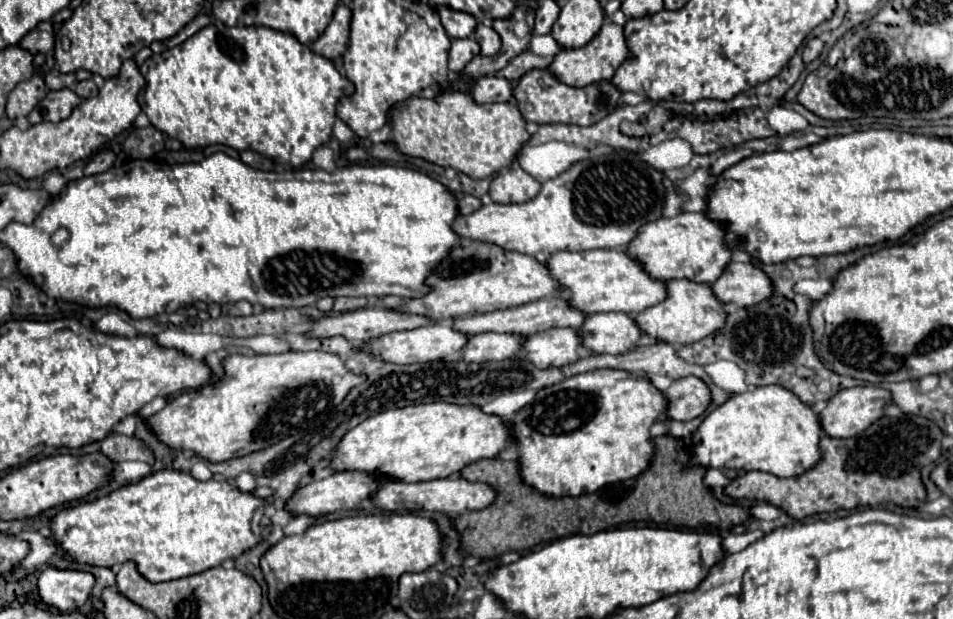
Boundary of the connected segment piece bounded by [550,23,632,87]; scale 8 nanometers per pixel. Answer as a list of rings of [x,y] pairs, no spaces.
[[[606,23],[600,33],[584,47],[580,49],[562,49],[552,65],[550,65],[550,71],[566,85],[570,87],[586,87],[590,83],[596,83],[596,81],[602,81],[602,79],[612,79],[616,69],[628,61],[632,55],[630,55],[630,49],[626,45],[626,39],[624,39],[624,29],[616,23]]]

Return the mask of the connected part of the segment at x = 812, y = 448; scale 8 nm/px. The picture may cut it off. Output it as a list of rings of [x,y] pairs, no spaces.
[[[766,385],[734,395],[702,421],[696,435],[700,437],[700,441],[694,447],[692,463],[698,463],[702,467],[730,467],[738,471],[766,471],[778,477],[798,477],[822,461],[820,439],[824,437],[824,429],[818,413],[782,385]]]

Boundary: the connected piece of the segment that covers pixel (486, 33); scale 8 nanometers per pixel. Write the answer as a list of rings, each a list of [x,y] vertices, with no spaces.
[[[480,23],[476,27],[476,39],[478,39],[480,47],[482,47],[482,55],[484,57],[492,57],[492,55],[496,55],[500,51],[500,43],[502,41],[500,41],[500,35],[492,27]]]

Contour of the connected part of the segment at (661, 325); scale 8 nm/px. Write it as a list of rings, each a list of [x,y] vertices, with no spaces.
[[[674,279],[674,281],[668,281],[666,301],[638,313],[636,323],[646,335],[656,337],[664,343],[688,345],[712,335],[714,331],[726,325],[726,305],[718,301],[718,297],[714,297],[714,291],[710,285],[696,283],[690,279]]]

